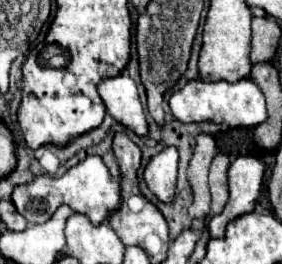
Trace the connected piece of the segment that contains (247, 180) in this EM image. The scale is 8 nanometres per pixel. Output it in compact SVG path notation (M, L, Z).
M241 155L229 165L229 171L227 171L229 201L219 215L211 217L207 225L211 237L221 239L225 235L225 227L229 221L249 213L255 207L255 201L263 185L263 175L265 175L265 165L255 157Z

